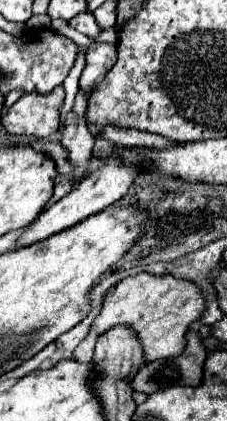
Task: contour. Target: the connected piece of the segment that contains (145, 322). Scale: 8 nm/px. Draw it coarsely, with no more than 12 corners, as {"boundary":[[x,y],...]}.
{"boundary":[[173,274],[123,278],[93,322],[129,324],[147,362],[185,348],[203,290]]}

